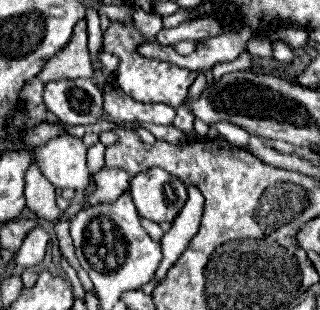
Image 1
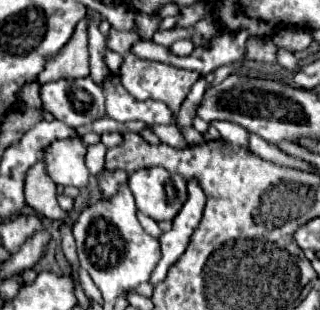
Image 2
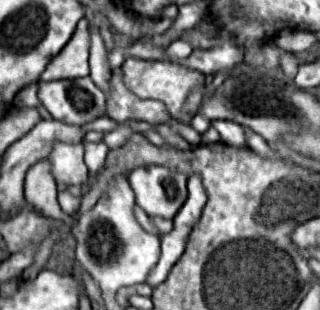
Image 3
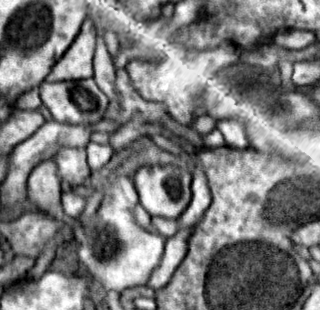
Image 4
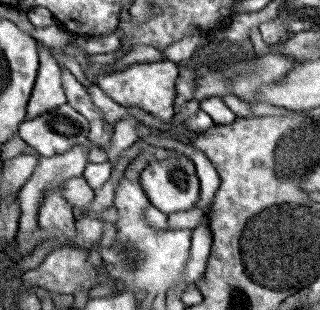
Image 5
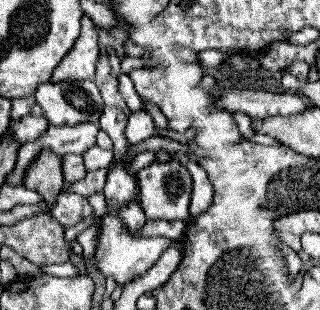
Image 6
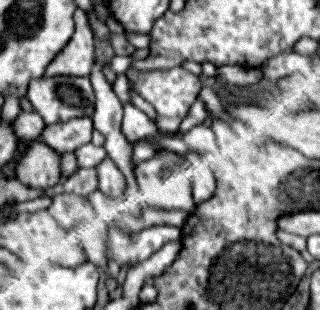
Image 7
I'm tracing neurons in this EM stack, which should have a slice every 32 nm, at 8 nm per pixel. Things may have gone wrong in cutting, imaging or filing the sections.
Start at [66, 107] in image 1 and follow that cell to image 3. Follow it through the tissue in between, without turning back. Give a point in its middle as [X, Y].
[79, 101]

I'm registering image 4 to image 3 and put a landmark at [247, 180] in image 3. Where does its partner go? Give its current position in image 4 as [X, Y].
[250, 182]

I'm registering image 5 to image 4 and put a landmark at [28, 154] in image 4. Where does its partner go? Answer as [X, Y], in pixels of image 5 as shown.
[32, 197]

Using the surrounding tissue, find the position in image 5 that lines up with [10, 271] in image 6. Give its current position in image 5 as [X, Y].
[53, 309]

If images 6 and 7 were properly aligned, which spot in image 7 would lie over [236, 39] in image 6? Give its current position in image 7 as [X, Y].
[234, 48]

